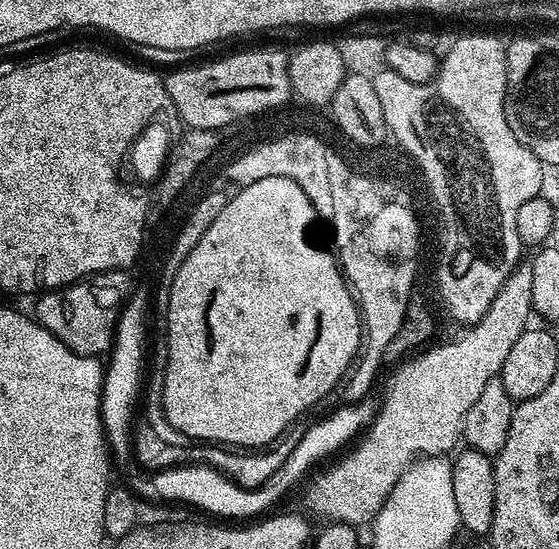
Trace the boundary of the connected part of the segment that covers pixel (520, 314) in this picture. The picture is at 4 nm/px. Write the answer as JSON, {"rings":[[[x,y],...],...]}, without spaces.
{"rings":[[[520,262],[515,265],[501,290],[497,290],[497,298],[493,298],[489,310],[485,310],[483,317],[464,331],[467,332],[464,336],[459,336],[448,344],[439,344],[436,348],[428,347],[412,355],[406,362],[400,363],[394,369],[395,377],[387,388],[387,397],[382,397],[379,410],[366,429],[365,435],[346,453],[348,456],[344,460],[336,459],[332,468],[325,469],[312,482],[311,489],[307,492],[308,510],[313,515],[320,516],[320,521],[323,522],[370,525],[409,465],[424,456],[442,456],[450,453],[450,448],[455,443],[460,443],[463,419],[469,406],[477,402],[477,397],[480,396],[481,390],[485,390],[489,381],[498,377],[513,342],[517,342],[517,338],[521,338],[521,334],[527,331],[527,319],[532,319],[533,316],[532,302],[533,266],[530,262]]]}

